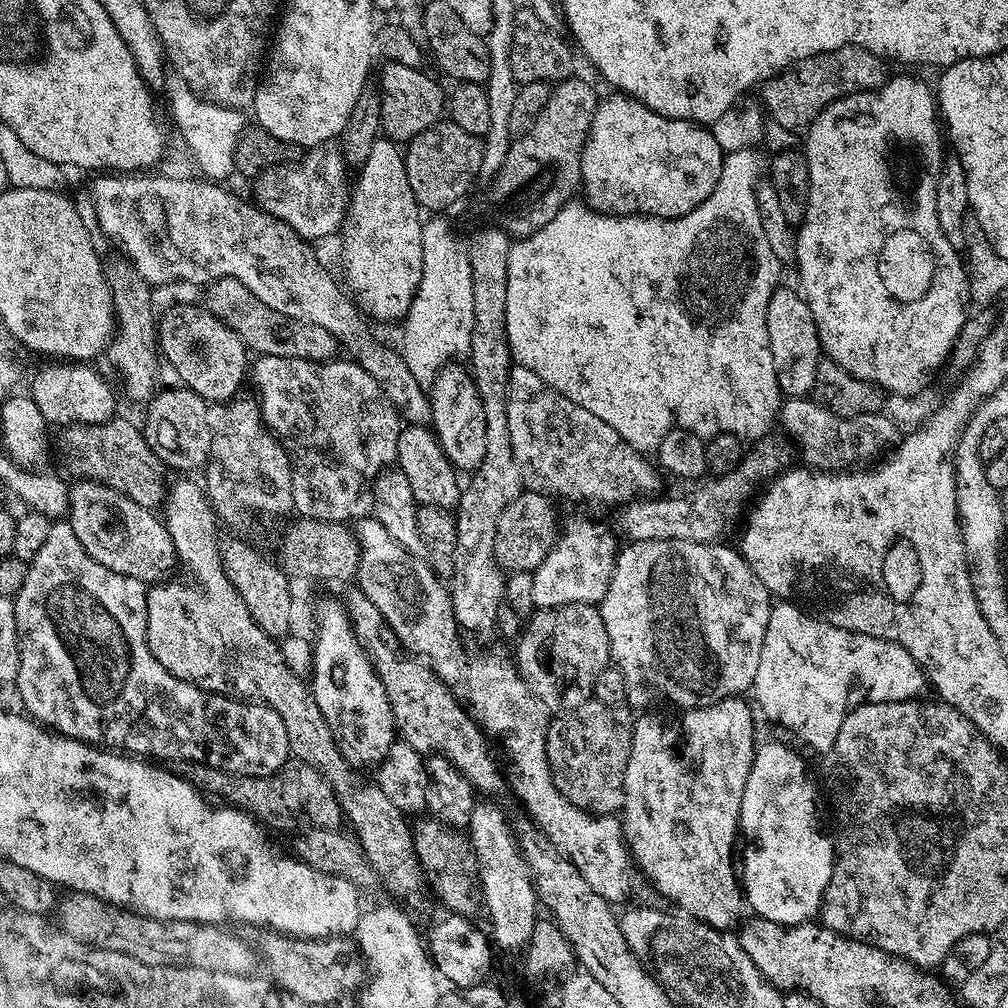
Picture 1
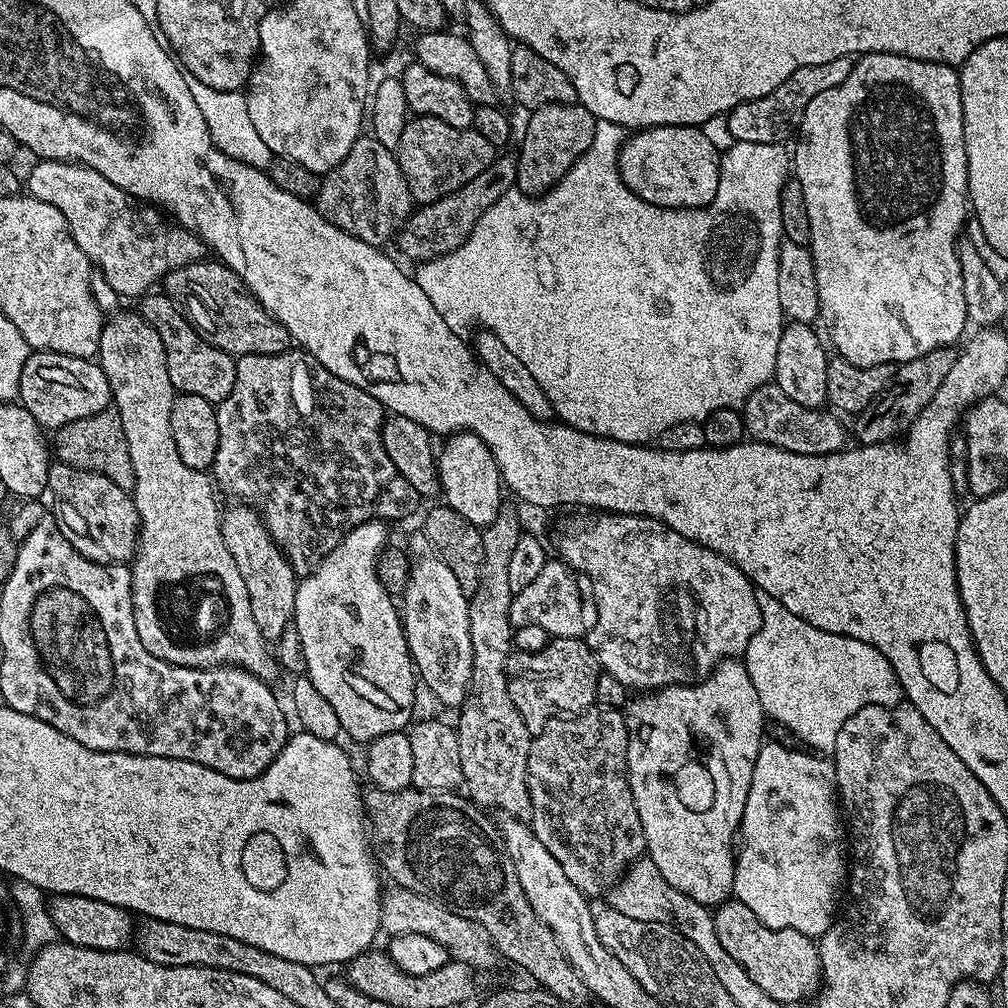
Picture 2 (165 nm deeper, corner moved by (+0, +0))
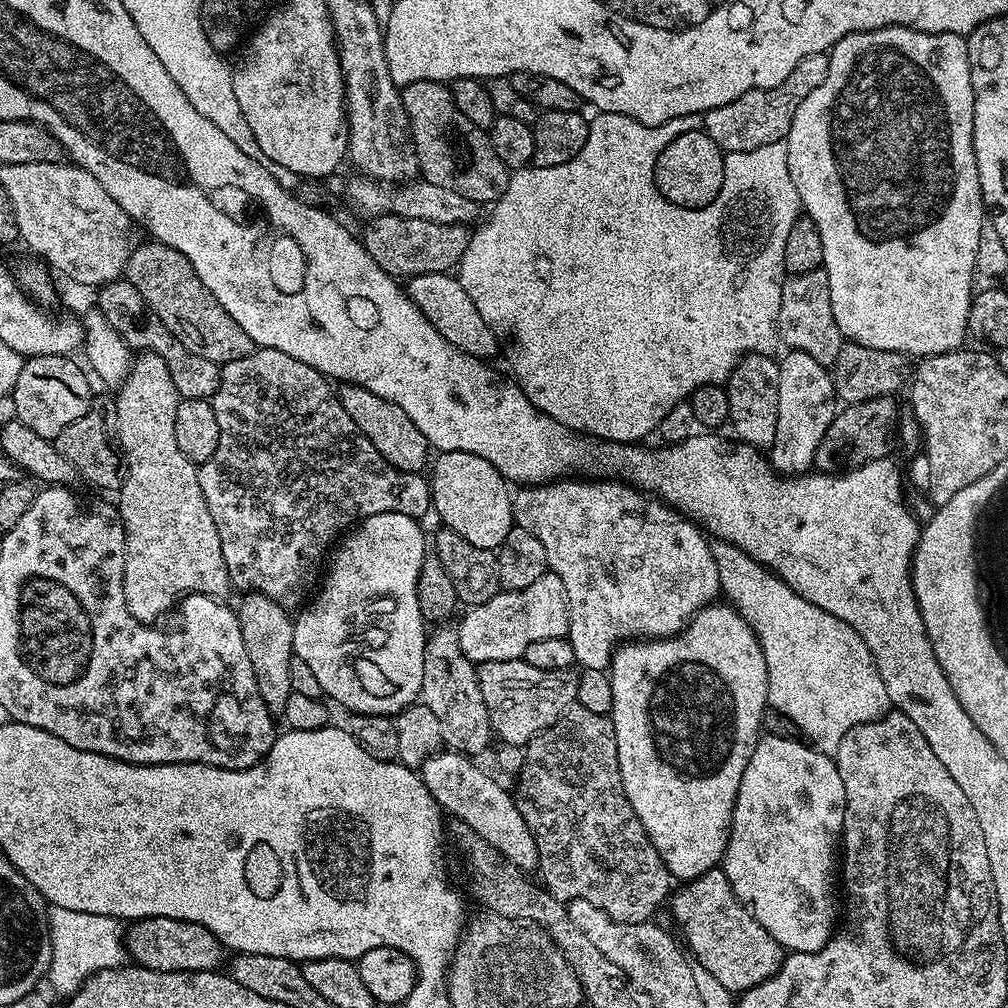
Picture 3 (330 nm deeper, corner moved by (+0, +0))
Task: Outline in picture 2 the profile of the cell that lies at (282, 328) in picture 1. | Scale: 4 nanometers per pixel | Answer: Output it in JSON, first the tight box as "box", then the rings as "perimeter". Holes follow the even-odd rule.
{"box":[162,258,290,358],"perimeter":[[[203,258],[192,264],[175,268],[169,272],[162,281],[162,288],[171,296],[181,309],[186,310],[186,315],[201,334],[214,346],[224,352],[229,352],[233,358],[242,356],[273,356],[279,352],[289,351],[290,337],[288,331],[280,325],[259,302],[252,297],[251,292],[225,264],[215,258]]]}

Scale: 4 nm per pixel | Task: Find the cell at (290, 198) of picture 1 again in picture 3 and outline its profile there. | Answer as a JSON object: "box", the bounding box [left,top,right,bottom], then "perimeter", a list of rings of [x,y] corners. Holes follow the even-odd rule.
{"box":[346,175,482,226],"perimeter":[[[357,175],[356,180],[349,179],[346,184],[346,200],[349,200],[364,218],[373,218],[384,213],[394,212],[399,216],[410,219],[426,219],[432,224],[459,224],[472,226],[477,223],[482,212],[481,205],[476,201],[458,194],[454,190],[446,190],[446,186],[434,186],[427,182],[408,182],[399,189],[400,197],[396,200],[396,206],[392,206],[391,187],[385,186],[381,181],[366,176]]]}

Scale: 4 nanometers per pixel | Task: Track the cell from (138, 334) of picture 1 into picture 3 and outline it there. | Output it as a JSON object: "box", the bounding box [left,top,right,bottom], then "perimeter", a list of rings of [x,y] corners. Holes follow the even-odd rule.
{"box":[114,352,230,625],"perimeter":[[[140,352],[133,359],[128,377],[120,383],[114,396],[114,436],[118,441],[118,447],[126,465],[124,484],[118,493],[118,511],[120,520],[124,523],[124,597],[130,614],[141,620],[143,624],[155,625],[159,621],[156,619],[166,615],[168,607],[172,603],[173,607],[177,601],[193,592],[217,598],[227,597],[227,592],[230,592],[226,558],[222,558],[222,542],[218,538],[218,526],[214,526],[214,518],[210,518],[210,510],[206,506],[206,498],[202,494],[202,486],[198,482],[197,465],[192,464],[190,458],[186,458],[186,454],[182,454],[182,450],[178,450],[178,438],[174,435],[174,414],[178,414],[180,402],[181,398],[174,386],[174,378],[170,378],[170,369],[167,368],[166,362],[162,362],[162,358],[158,358],[158,354],[153,352]]]}

